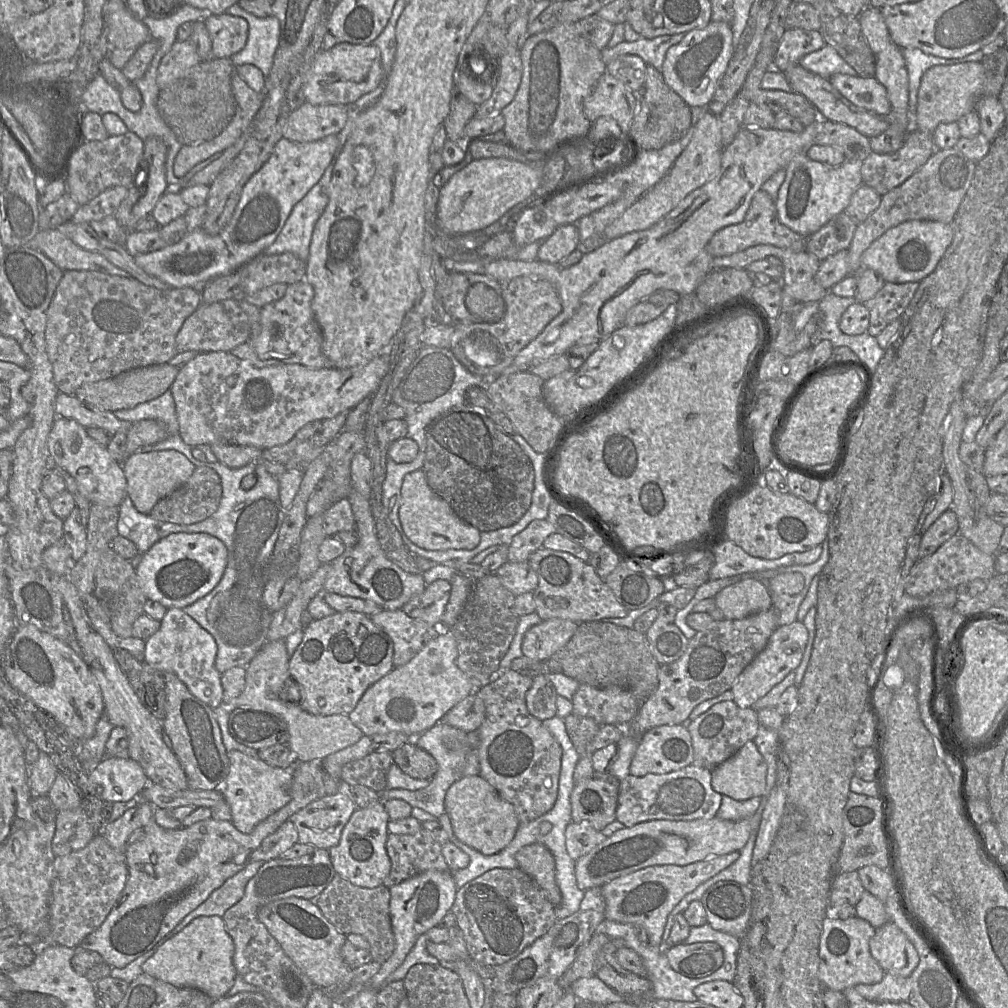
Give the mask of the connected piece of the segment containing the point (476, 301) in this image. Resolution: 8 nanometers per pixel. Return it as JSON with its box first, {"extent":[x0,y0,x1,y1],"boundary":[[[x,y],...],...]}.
{"extent":[466,283,506,323],"boundary":[[[483,283],[475,284],[469,289],[466,304],[475,316],[483,320],[492,320],[493,323],[499,322],[506,311],[502,295]]]}

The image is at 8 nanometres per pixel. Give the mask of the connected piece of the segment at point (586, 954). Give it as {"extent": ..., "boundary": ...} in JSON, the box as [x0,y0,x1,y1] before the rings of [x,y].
{"extent":[558,930,625,991],"boundary":[[[598,930],[577,955],[572,965],[558,979],[560,987],[566,991],[576,980],[595,976],[595,959],[601,948],[607,943],[612,943],[617,949],[625,947],[621,939],[611,938]]]}

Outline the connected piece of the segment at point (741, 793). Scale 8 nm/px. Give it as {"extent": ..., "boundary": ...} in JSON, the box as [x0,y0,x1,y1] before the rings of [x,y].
{"extent":[711,740,768,800],"boundary":[[[753,740],[711,771],[711,786],[734,800],[768,797],[767,765]]]}

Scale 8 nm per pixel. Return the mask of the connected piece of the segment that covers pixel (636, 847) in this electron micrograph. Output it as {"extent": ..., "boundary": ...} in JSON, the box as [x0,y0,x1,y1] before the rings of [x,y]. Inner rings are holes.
{"extent":[575,817,751,891],"boundary":[[[717,817],[697,820],[649,820],[632,827],[624,827],[575,861],[577,887],[586,891],[648,866],[684,866],[713,856],[740,851],[751,833],[749,819],[730,821]]]}

